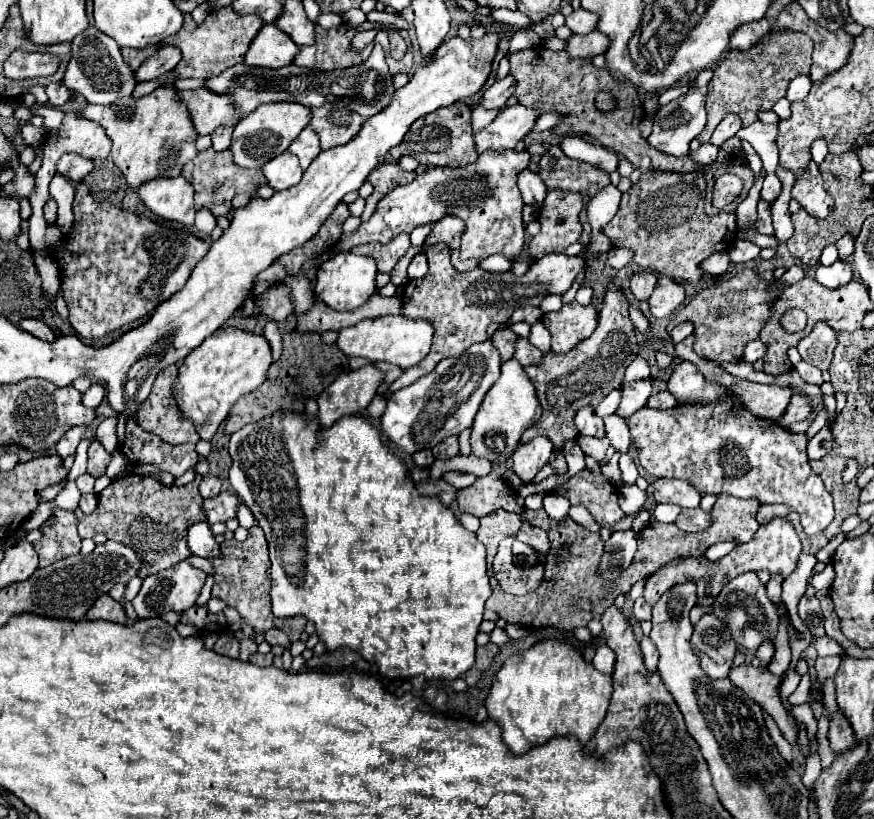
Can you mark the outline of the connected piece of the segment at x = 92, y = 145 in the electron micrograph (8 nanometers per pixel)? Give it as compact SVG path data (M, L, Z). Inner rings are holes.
M68 110L64 120L62 120L62 126L56 129L56 132L50 132L46 142L44 142L44 158L42 158L42 168L36 172L36 192L30 196L30 204L32 214L28 220L29 222L29 242L30 247L34 250L44 249L45 247L45 231L48 227L44 218L43 207L49 197L49 184L56 172L56 160L62 156L62 154L78 154L82 158L90 158L90 160L104 160L108 154L110 154L110 138L106 136L104 128L98 126L96 122L90 122L86 118L78 118L74 110Z

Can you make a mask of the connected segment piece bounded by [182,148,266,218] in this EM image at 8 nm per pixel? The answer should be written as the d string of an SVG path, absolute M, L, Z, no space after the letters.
M214 148L198 152L198 156L194 160L184 164L182 176L188 182L192 182L192 186L194 186L194 208L196 210L208 208L216 218L230 214L230 202L236 194L240 194L240 192L254 194L258 186L266 184L266 178L262 174L262 170L248 170L248 168L244 170L244 168L240 168L232 162L232 152L230 150L216 152Z

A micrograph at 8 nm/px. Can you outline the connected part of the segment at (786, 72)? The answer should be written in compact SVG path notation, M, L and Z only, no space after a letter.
M778 30L766 34L756 46L746 52L730 50L722 62L714 66L714 76L708 82L706 94L706 112L708 122L706 128L700 132L698 140L704 144L710 140L714 128L726 114L738 114L744 126L750 126L758 120L760 110L770 110L776 100L786 96L788 84L792 78L810 72L810 56L812 56L814 42L804 32L792 30Z

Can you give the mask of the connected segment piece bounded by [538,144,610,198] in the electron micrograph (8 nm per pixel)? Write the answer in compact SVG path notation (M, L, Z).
M554 144L554 158L558 160L558 164L554 166L550 164L552 158L548 158L548 153L538 162L540 170L538 176L544 180L548 192L550 188L562 188L562 190L572 190L572 192L582 192L586 196L594 196L596 192L600 192L602 188L606 188L610 184L610 174L584 164L584 162L576 162L576 160L568 160L562 152L560 146Z

